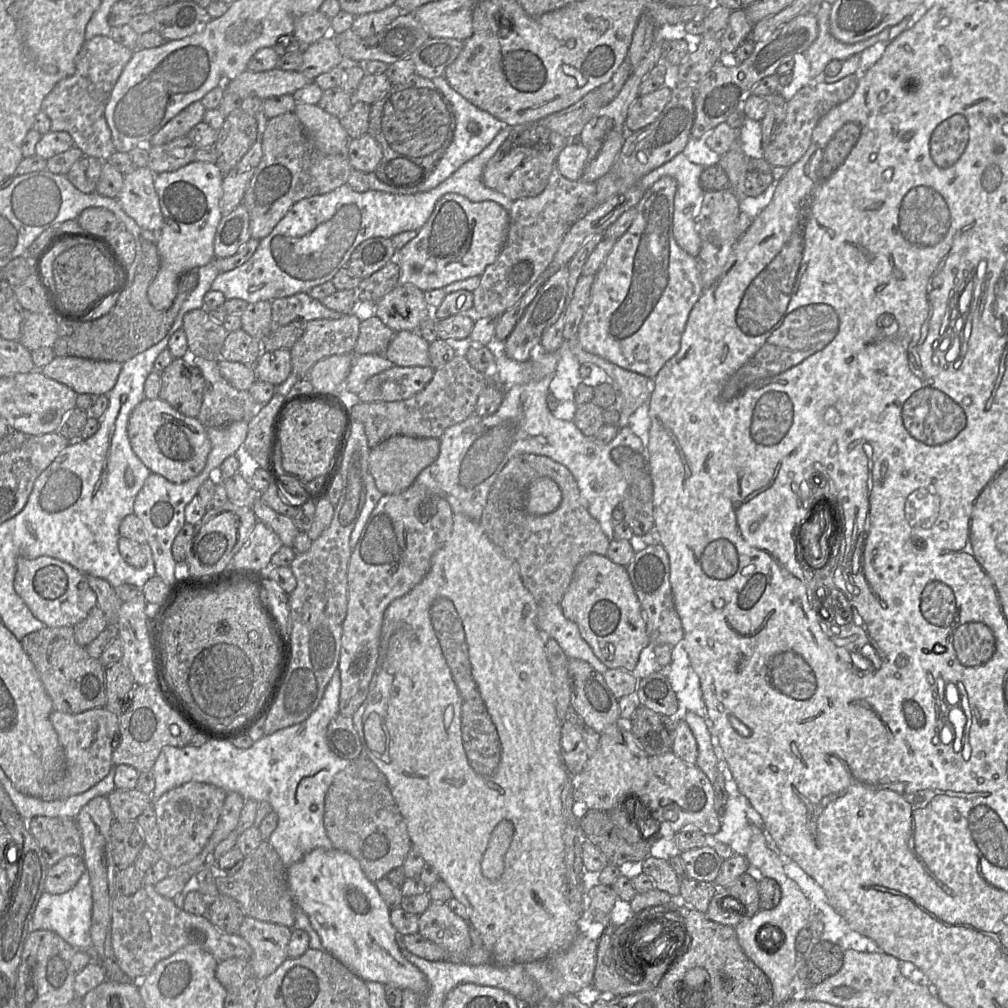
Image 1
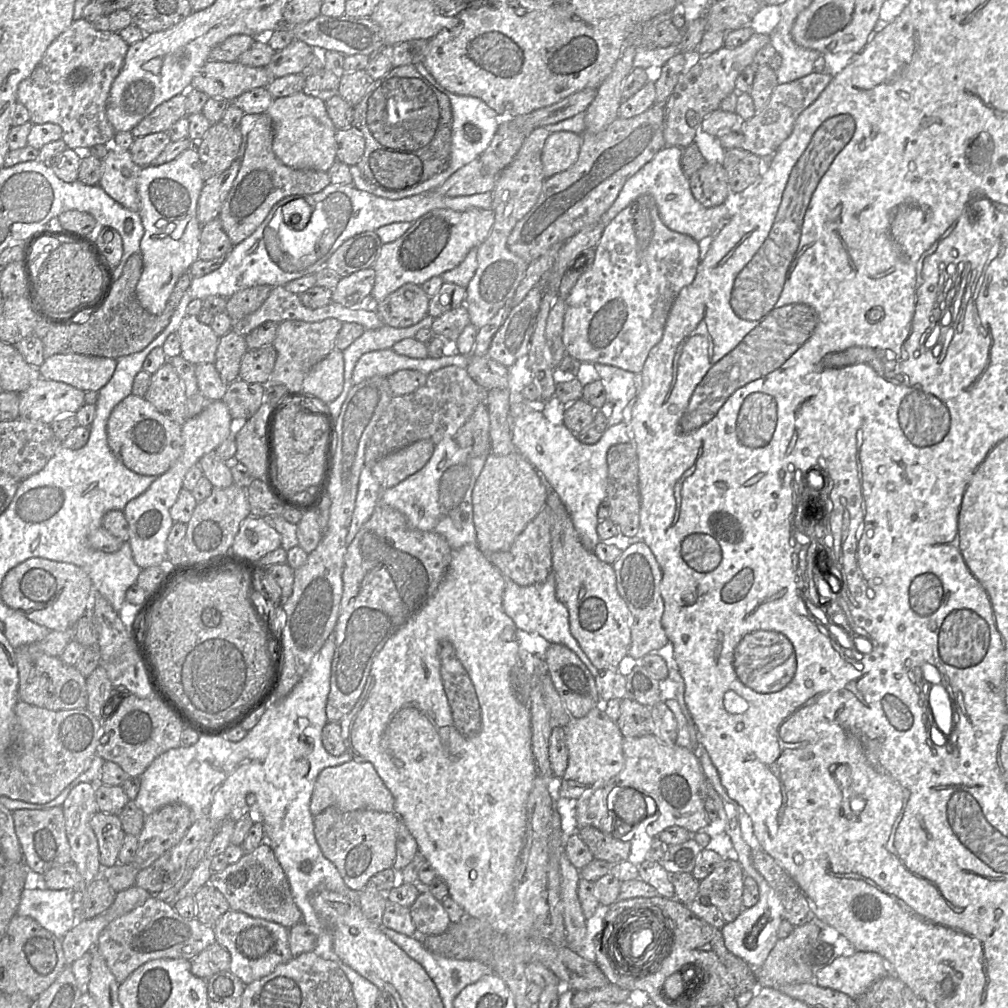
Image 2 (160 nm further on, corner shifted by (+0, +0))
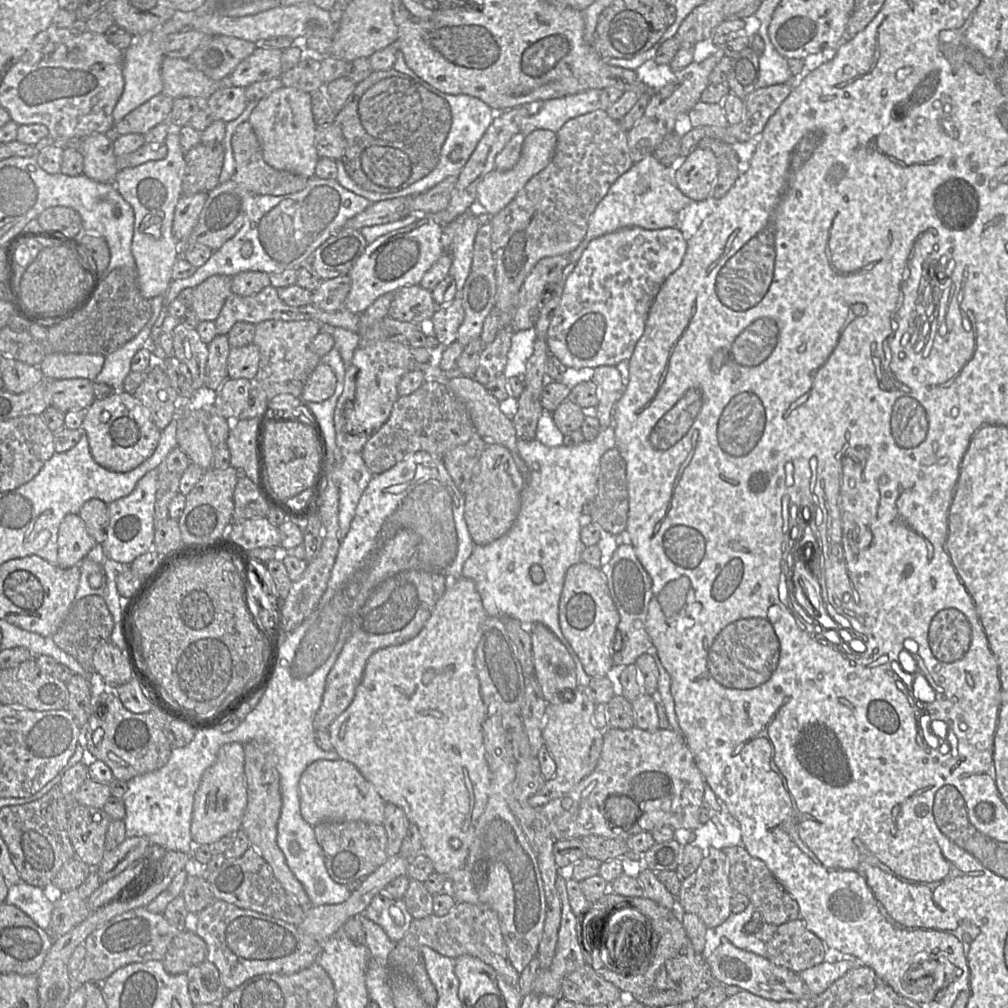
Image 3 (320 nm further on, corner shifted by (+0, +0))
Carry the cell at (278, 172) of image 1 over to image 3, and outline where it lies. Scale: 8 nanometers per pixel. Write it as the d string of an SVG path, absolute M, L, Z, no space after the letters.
M248 121L237 127L231 139L231 146L235 160L235 173L230 180L219 184L207 193L206 202L193 231L185 240L178 240L180 256L182 256L182 250L190 246L205 245L213 251L221 248L242 227L248 198L252 195L292 194L304 189L308 183L309 178L275 169L264 161L260 143Z

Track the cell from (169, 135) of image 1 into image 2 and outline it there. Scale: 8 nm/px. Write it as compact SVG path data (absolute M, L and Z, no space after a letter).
M180 94L163 102L131 130L132 136L140 138L166 132L174 123L187 117L185 101L185 94Z

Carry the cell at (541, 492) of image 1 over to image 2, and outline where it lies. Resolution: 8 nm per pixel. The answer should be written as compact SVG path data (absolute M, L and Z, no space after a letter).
M513 452L505 456L493 453L488 455L472 491L476 544L484 553L508 550L525 527L536 518L544 507L547 507L547 488L541 477L535 467L519 452Z

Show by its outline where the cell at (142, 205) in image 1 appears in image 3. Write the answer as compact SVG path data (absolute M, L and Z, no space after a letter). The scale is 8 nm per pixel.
M93 133L82 139L83 175L106 184L113 184L118 173L113 141L105 134Z

